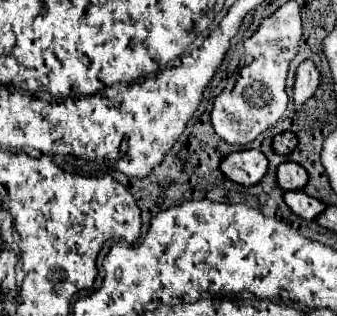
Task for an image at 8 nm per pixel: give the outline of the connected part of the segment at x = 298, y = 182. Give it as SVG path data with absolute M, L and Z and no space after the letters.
M286 161L286 163L282 163L278 167L276 179L278 179L280 189L284 189L284 191L300 191L308 181L308 173L304 173L302 165L298 165L294 161Z

